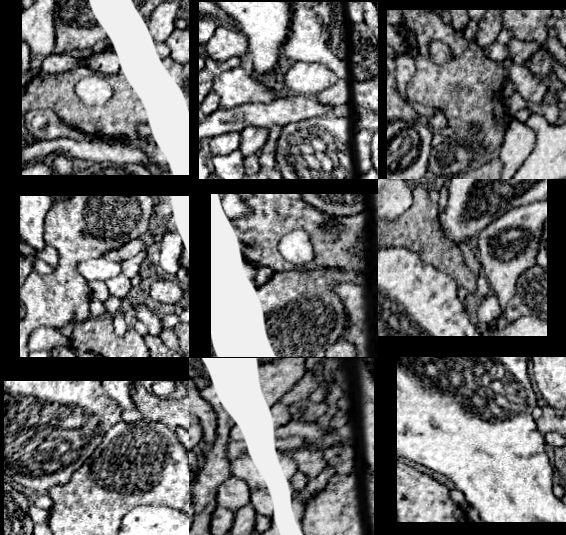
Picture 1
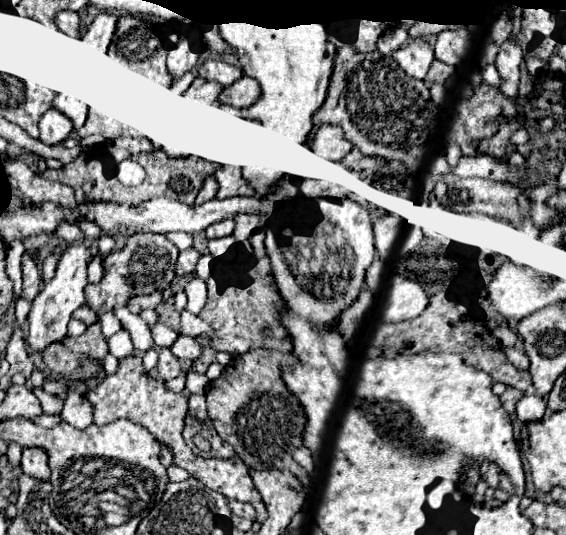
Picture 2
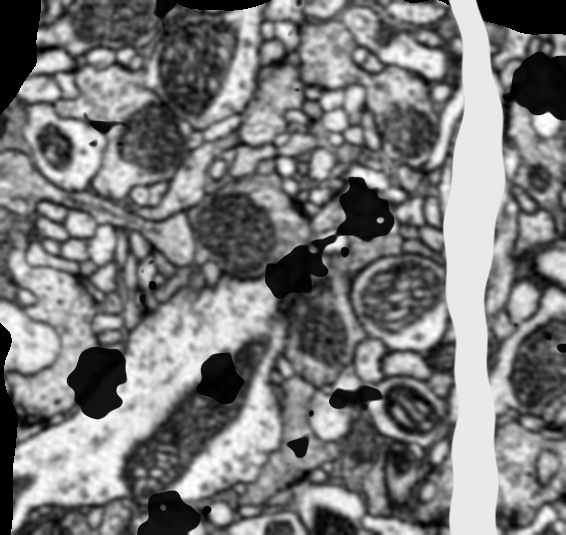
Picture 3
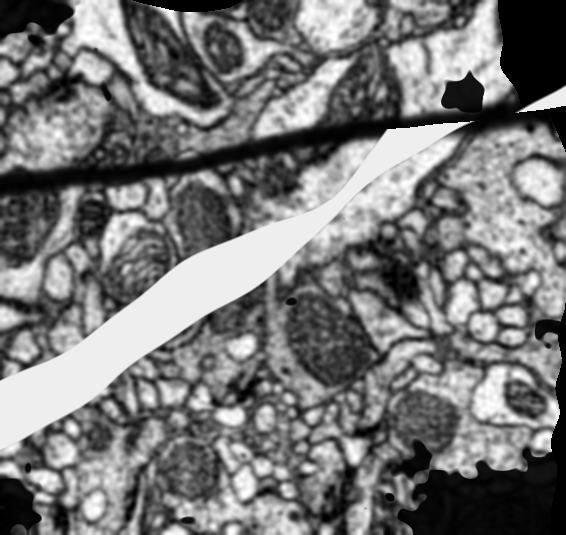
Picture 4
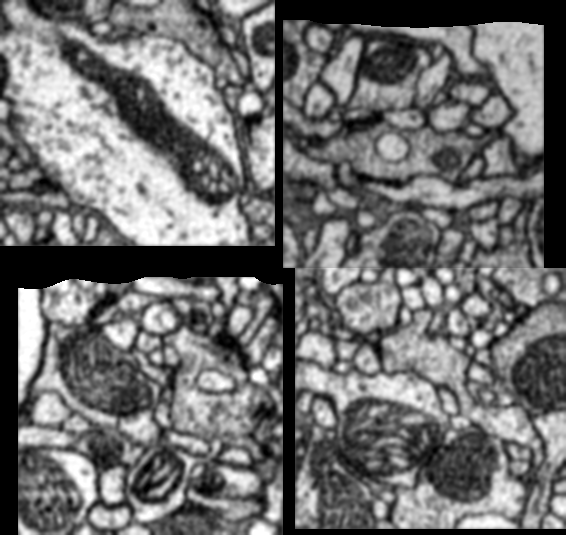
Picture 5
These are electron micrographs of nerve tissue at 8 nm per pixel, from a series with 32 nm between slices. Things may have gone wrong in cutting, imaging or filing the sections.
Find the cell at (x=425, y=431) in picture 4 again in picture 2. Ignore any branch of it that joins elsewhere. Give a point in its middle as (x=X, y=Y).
(x=194, y=528)

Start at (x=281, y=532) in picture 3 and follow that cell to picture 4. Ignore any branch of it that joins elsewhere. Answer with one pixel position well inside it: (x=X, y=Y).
(x=231, y=51)

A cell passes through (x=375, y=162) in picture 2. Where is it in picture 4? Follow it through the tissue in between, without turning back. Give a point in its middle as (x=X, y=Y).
(x=81, y=262)

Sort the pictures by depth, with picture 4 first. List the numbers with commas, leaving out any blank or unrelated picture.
4, 1, 3, 5, 2

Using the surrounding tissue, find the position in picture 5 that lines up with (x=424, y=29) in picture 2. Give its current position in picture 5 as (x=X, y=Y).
(x=133, y=302)

